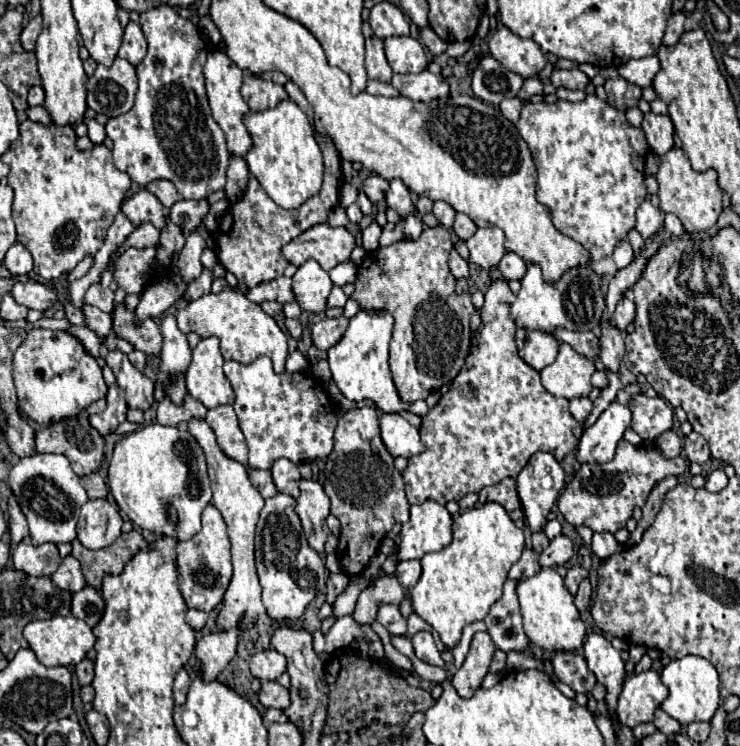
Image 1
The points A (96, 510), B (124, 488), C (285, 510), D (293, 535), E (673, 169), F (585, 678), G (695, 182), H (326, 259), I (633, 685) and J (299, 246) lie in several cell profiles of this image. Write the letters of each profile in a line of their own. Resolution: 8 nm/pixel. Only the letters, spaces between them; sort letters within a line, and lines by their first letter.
A
B
C D
E G
F
H J
I

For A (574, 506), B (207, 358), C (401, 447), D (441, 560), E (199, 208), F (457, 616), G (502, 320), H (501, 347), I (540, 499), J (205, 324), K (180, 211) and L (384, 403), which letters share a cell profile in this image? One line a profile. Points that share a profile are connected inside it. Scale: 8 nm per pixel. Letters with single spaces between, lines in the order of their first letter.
A
B
C
D F
E K
G H
I
J
L

